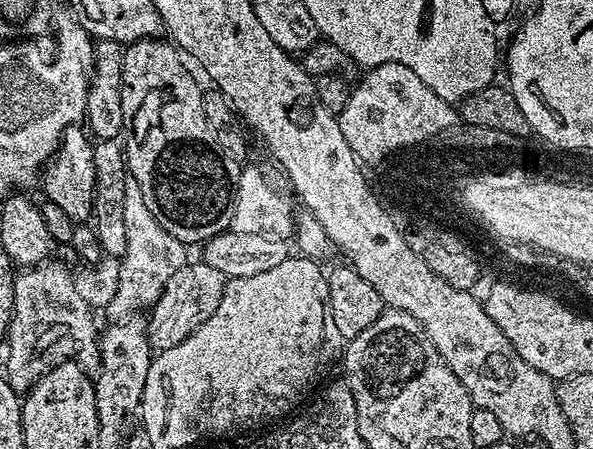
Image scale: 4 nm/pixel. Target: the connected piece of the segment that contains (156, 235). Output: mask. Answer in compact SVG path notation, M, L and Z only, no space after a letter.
M129 178L126 181L126 253L119 256L120 272L118 273L118 289L114 293L110 307L120 317L128 317L140 310L151 309L162 297L166 283L178 269L190 262L189 248L178 237L166 233L162 225L158 225L158 217L146 209L146 201L142 197L142 189L138 189L138 181Z

